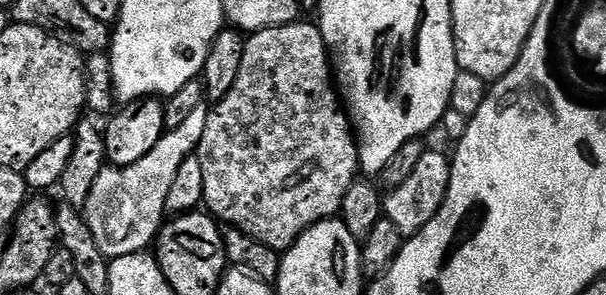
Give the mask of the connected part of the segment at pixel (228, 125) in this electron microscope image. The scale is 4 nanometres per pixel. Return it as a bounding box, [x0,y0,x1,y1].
[195,20,360,252]

